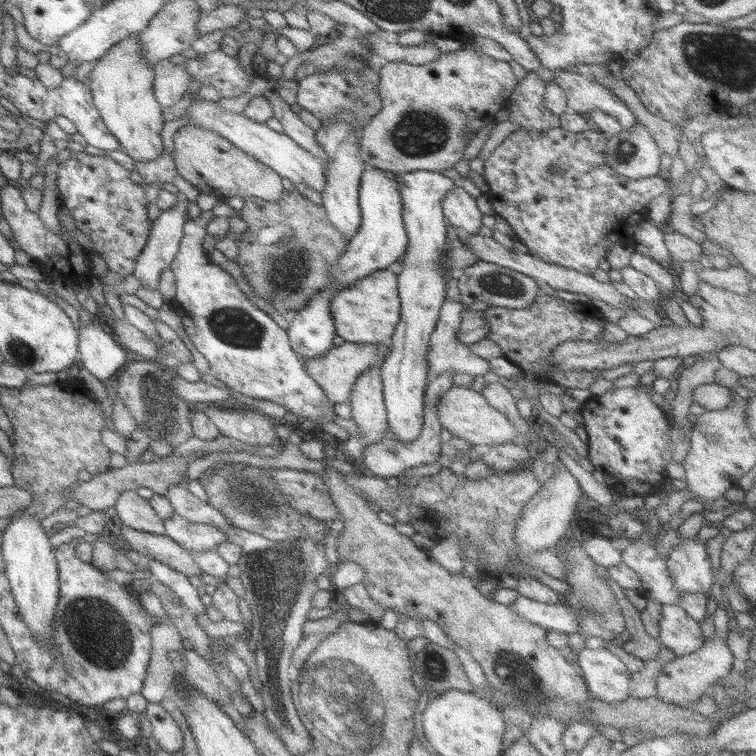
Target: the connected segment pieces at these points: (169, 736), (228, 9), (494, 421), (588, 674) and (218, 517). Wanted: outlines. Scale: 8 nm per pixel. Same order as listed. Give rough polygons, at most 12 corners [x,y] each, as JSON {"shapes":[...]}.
{"shapes":[[[160,704],[144,710],[161,751],[181,752],[181,730]],[[224,3],[200,13],[196,36],[233,28],[246,9]],[[480,392],[437,398],[440,428],[478,449],[516,436]],[[583,648],[573,663],[590,698],[629,696],[630,675],[607,649]],[[170,486],[164,497],[177,516],[216,526],[227,541],[236,532],[212,506],[186,487]]]}

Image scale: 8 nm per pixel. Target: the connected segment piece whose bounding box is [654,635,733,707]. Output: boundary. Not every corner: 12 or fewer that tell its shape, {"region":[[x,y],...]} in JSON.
{"region":[[716,635],[655,675],[655,697],[682,707],[731,670]]}

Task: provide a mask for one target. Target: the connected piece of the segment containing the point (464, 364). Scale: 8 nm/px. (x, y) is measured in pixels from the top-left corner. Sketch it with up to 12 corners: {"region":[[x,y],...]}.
{"region":[[445,299],[428,338],[426,377],[481,376],[487,360],[456,337],[465,306]]}

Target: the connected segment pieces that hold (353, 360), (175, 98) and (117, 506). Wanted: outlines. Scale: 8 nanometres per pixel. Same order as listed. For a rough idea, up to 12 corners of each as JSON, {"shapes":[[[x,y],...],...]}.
{"shapes":[[[344,342],[301,358],[327,404],[347,403],[354,380],[380,366],[388,344]],[[182,65],[152,66],[152,91],[159,107],[177,103],[191,81]],[[134,490],[109,513],[123,526],[163,535],[162,520]]]}

